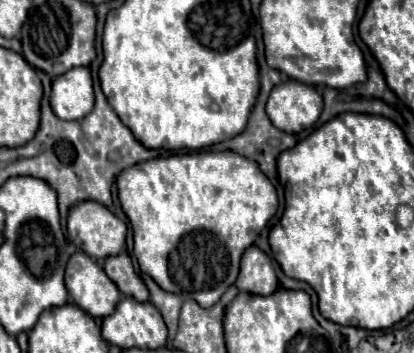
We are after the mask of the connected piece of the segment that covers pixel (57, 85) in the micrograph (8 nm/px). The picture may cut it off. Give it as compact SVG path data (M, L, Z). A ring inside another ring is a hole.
M74 67L52 81L50 95L52 111L64 119L74 121L88 115L94 107L94 89L88 67Z

